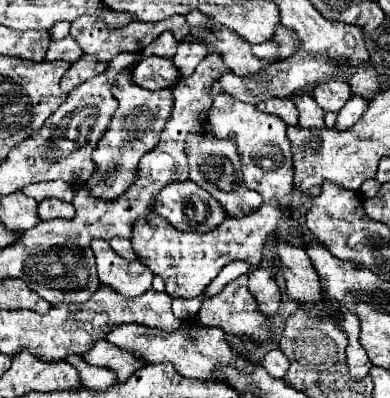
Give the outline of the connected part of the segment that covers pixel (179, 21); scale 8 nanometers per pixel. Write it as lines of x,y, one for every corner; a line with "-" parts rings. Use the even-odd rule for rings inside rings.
80,16
72,22
70,28
70,36
80,44
80,48
84,50
84,54
92,54
98,60
112,60
118,52
140,52
144,50
144,46
148,46
152,40
156,40
164,30
172,30
174,38
178,42
182,42
190,30
188,30
188,22
184,16
176,16
176,18
166,18
164,22
128,22
128,26
116,28
116,30
108,30
108,26
104,26
104,22
100,22
100,18
92,18
92,16

